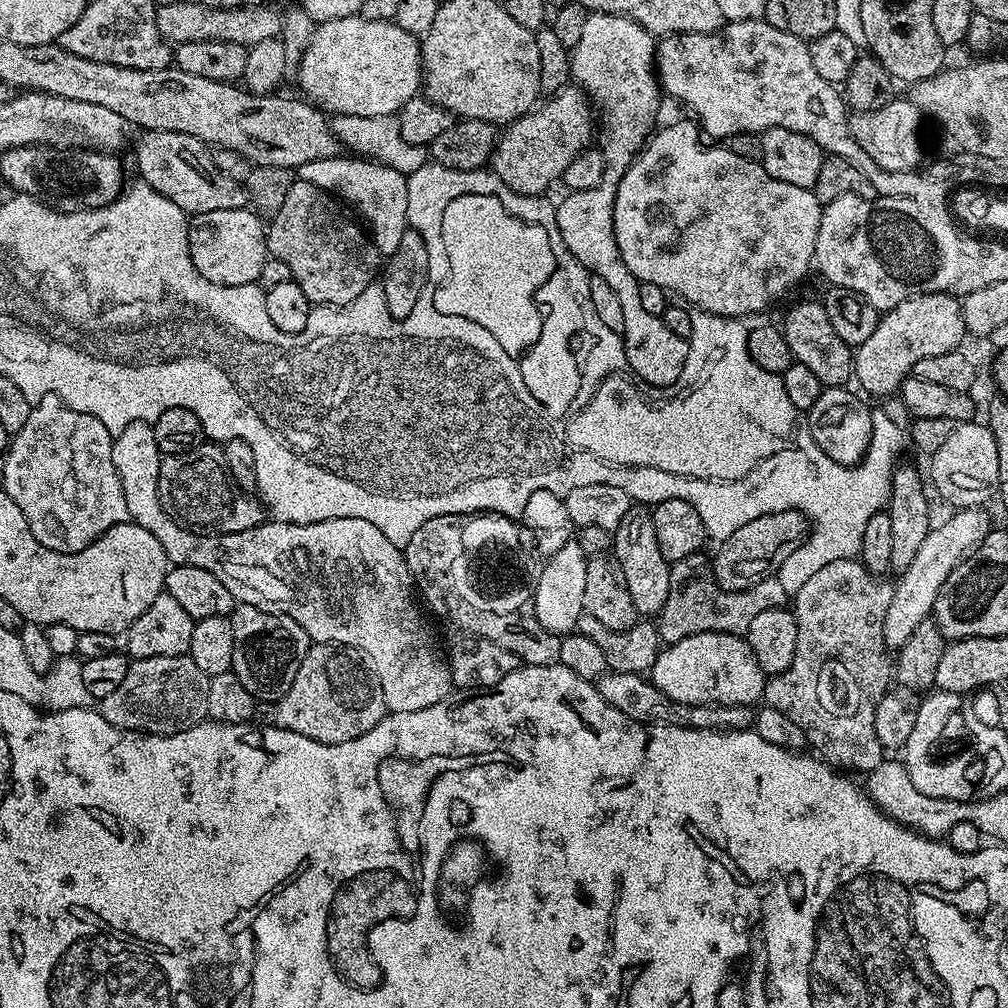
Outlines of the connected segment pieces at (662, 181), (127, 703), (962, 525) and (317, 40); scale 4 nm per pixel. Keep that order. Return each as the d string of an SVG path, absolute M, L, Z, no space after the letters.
M695 123L692 124L672 124L664 129L661 127L644 145L640 155L633 160L626 174L617 184L614 198L614 234L618 242L618 250L622 254L622 262L630 266L634 278L641 284L662 286L665 292L679 298L693 309L719 316L749 318L748 316L754 315L755 312L770 307L783 292L790 291L807 274L808 268L810 272L814 264L814 246L818 242L822 205L813 189L790 186L790 182L778 182L778 178L770 178L770 174L766 174L760 161L741 158L726 146L711 148L710 145L703 144L700 141L701 129Z
M187 655L132 660L126 670L126 678L122 678L121 684L98 702L98 710L110 726L131 732L149 732L151 736L173 736L182 730L190 730L190 726L205 723L209 719L209 706L210 678L202 674Z
M961 508L951 513L944 521L937 523L926 534L914 562L899 573L900 581L895 581L890 598L890 610L886 610L886 622L882 622L882 634L889 650L899 650L914 634L914 626L932 616L932 607L940 593L940 587L950 578L950 574L960 565L969 552L973 552L986 538L990 530L988 516L980 508Z
M358 14L334 18L334 22L316 25L310 46L299 53L300 88L321 112L332 116L396 116L406 102L418 96L422 88L422 44L391 20L367 20Z

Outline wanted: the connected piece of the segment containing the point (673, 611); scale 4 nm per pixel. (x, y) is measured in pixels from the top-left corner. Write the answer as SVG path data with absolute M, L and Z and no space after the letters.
M697 554L673 560L670 564L670 590L654 620L656 632L665 645L703 632L747 633L750 618L754 618L754 614L762 614L762 610L767 608L782 608L789 603L790 592L784 589L782 581L776 579L780 578L767 576L749 588L727 592L712 577L712 566L707 555Z

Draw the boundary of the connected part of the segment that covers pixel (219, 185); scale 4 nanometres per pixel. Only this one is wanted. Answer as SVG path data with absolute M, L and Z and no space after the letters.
M145 131L144 136L136 144L136 168L140 171L139 179L149 184L162 198L170 198L174 206L178 206L184 212L197 216L206 214L210 210L234 210L248 204L248 194L244 184L234 182L234 178L226 178L222 170L214 162L209 145L203 144L198 138L190 134L178 134L177 132L150 132Z

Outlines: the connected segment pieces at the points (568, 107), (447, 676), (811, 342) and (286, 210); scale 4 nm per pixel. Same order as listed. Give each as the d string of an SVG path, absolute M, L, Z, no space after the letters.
M579 86L560 88L499 133L490 161L491 171L506 182L510 190L523 196L533 195L535 182L542 186L555 180L557 183L570 162L574 162L574 158L593 143L592 120L594 124L594 108L588 93Z
M136 420L115 433L112 457L114 470L122 482L122 494L126 494L129 521L142 526L142 530L150 530L150 534L162 542L169 565L198 566L198 570L210 570L210 574L214 574L214 578L218 578L218 582L230 590L237 602L294 618L294 622L306 630L309 641L345 644L358 650L361 656L370 661L373 672L384 685L389 713L426 710L426 706L449 699L451 692L448 691L454 688L452 672L441 645L438 640L436 645L420 613L418 589L404 560L401 545L390 542L390 538L386 538L386 534L382 534L374 522L366 522L366 518L330 518L326 522L313 524L265 522L257 528L238 530L234 534L206 536L184 528L172 520L166 510L162 510L162 502L158 498L158 470L162 457L149 421Z
M819 299L804 300L801 304L794 305L784 316L782 331L786 338L786 346L790 346L793 361L806 366L824 388L838 388L847 385L847 380L853 379L853 349L846 342L842 342L842 338L838 338Z
M296 178L286 193L286 202L282 202L282 210L271 217L266 228L269 257L290 266L291 280L302 286L313 306L352 304L382 272L382 257L371 235L343 211L329 193Z

